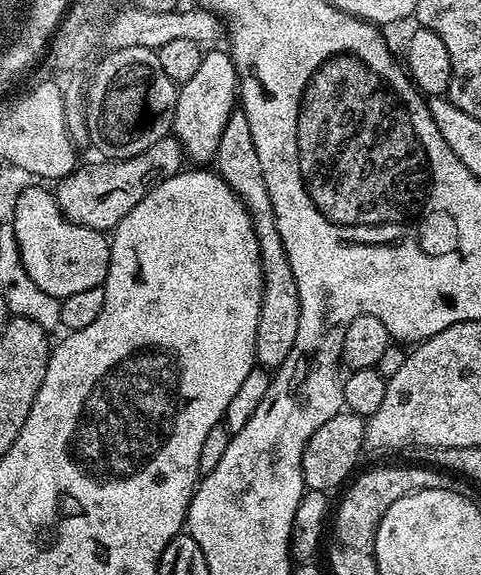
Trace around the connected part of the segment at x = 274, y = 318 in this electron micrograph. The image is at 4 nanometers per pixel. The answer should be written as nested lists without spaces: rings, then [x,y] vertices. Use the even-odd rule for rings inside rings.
[[[234,110],[231,118],[227,118],[227,126],[223,126],[215,157],[215,171],[245,204],[261,247],[263,298],[255,340],[256,363],[266,370],[276,370],[287,362],[287,354],[291,354],[291,346],[295,346],[295,334],[299,334],[299,290],[295,274],[291,274],[291,262],[287,258],[283,238],[279,238],[271,198],[267,194],[267,182],[263,182],[263,166],[259,162],[259,154],[255,154],[255,138],[251,138],[251,126],[240,110]]]

